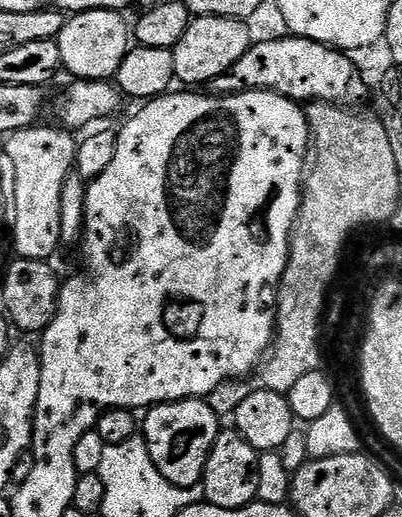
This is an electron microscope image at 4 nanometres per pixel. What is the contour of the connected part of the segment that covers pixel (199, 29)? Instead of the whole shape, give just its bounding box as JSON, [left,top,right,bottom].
[172,16,251,86]

